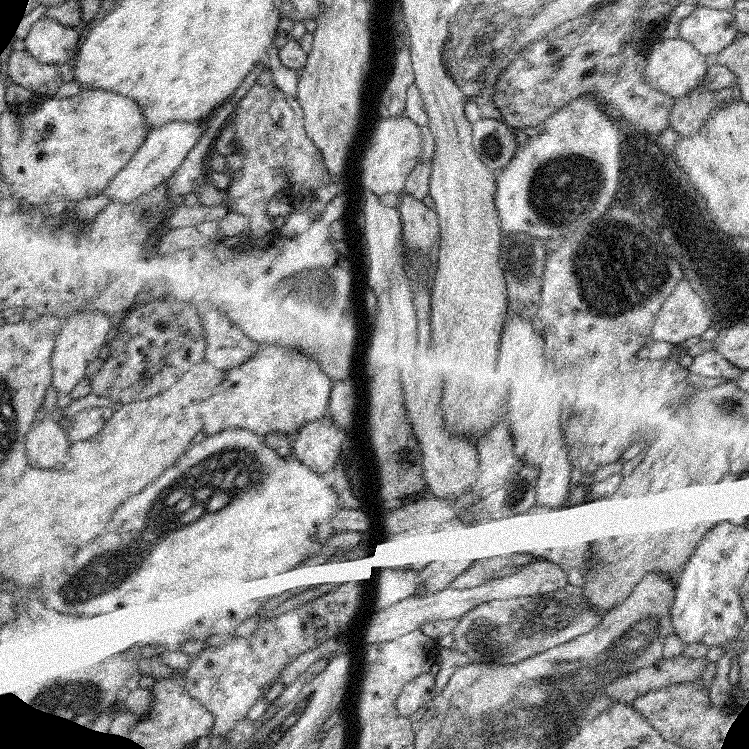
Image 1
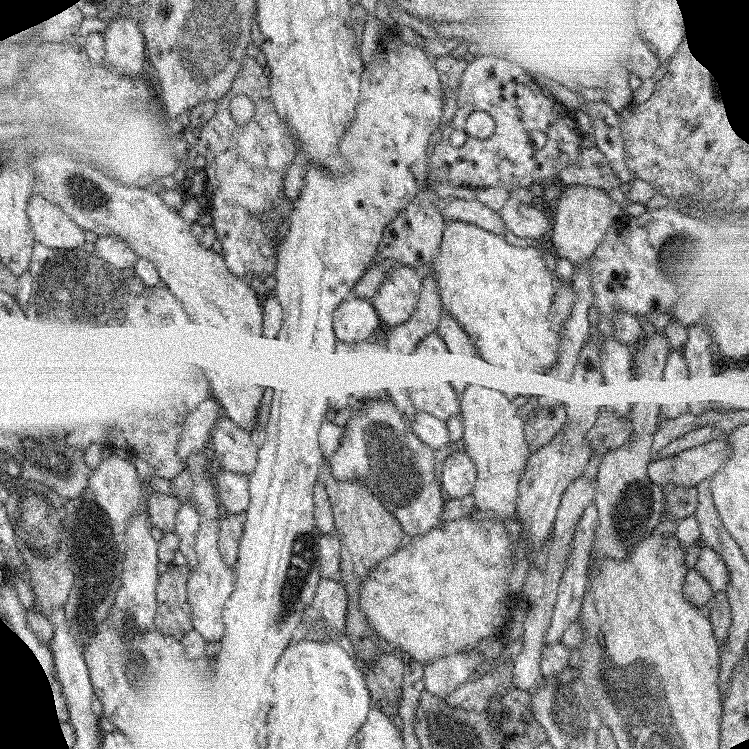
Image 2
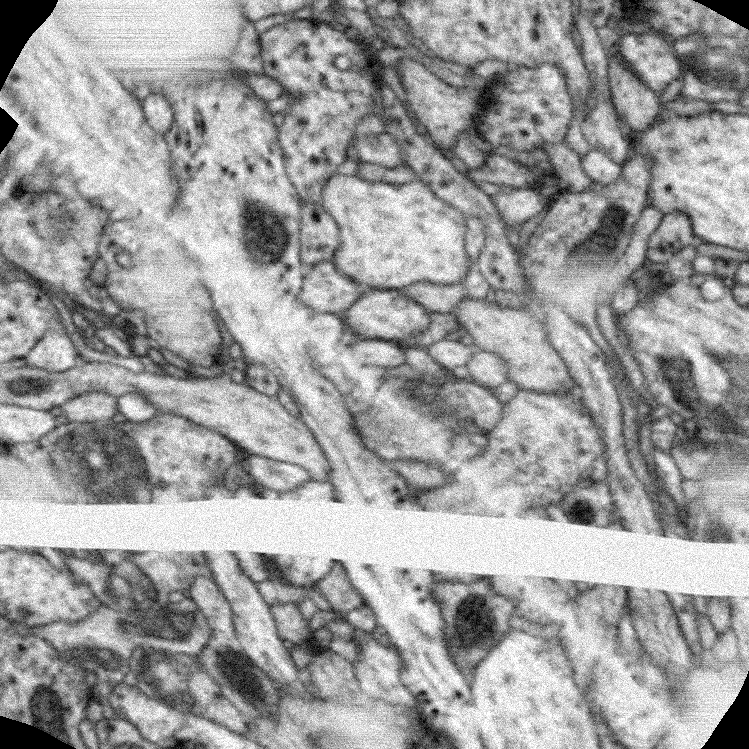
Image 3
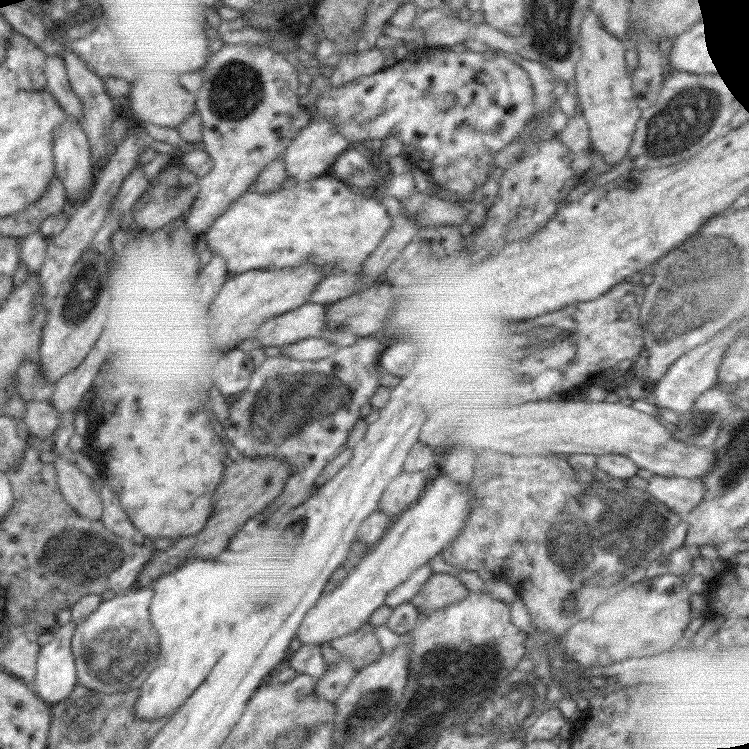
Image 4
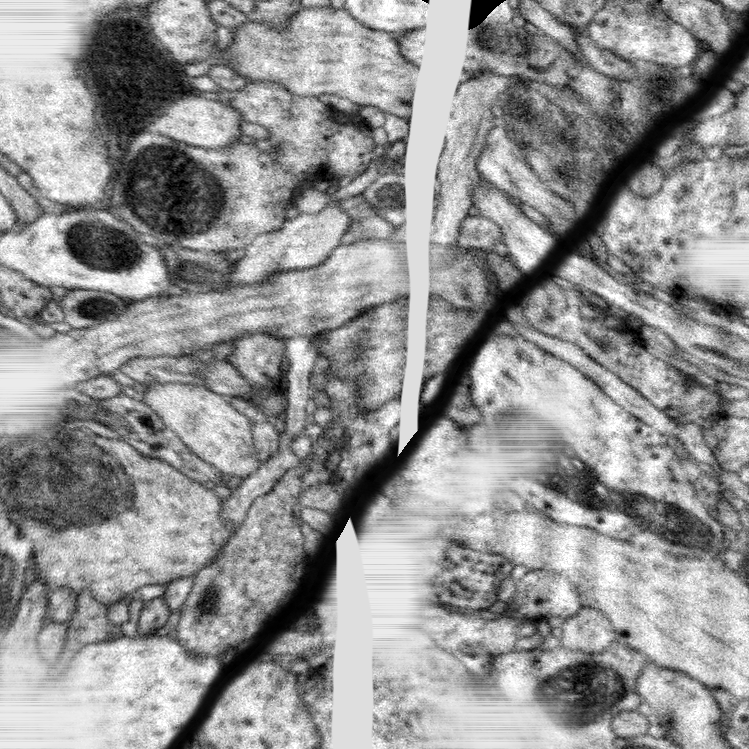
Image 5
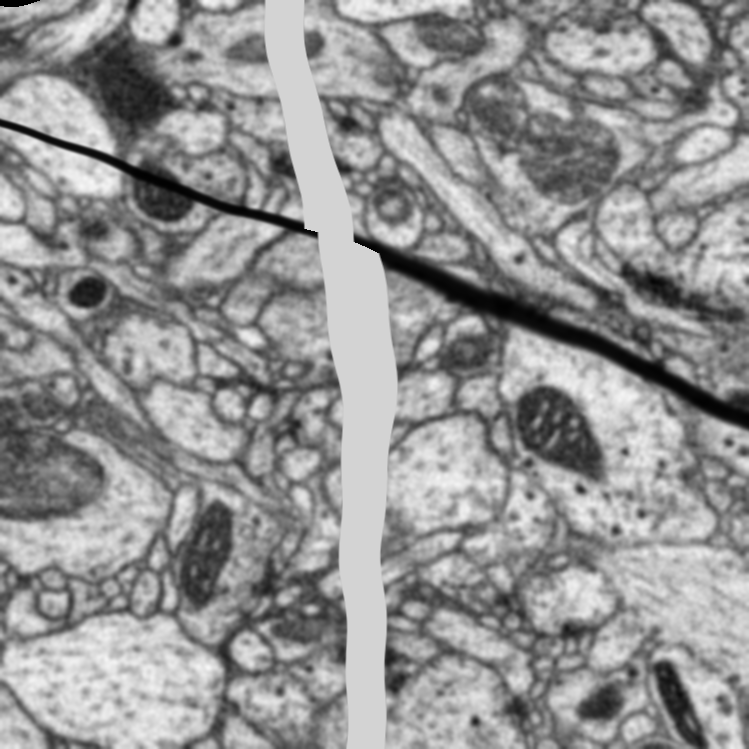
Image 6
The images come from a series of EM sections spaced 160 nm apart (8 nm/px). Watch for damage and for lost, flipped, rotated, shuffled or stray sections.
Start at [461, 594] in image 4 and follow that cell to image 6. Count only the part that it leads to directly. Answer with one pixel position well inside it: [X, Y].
[345, 143]

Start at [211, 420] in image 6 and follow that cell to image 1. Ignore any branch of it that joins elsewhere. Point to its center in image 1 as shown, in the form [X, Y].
[378, 162]

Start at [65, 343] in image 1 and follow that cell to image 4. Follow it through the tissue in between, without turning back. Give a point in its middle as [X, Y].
[314, 150]

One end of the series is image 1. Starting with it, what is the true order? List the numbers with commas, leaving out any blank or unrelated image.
1, 5, 6, 3, 2, 4

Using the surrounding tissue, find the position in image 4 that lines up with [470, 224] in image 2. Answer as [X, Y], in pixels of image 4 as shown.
[397, 212]

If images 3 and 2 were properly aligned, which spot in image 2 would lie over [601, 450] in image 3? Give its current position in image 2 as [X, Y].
[486, 629]

